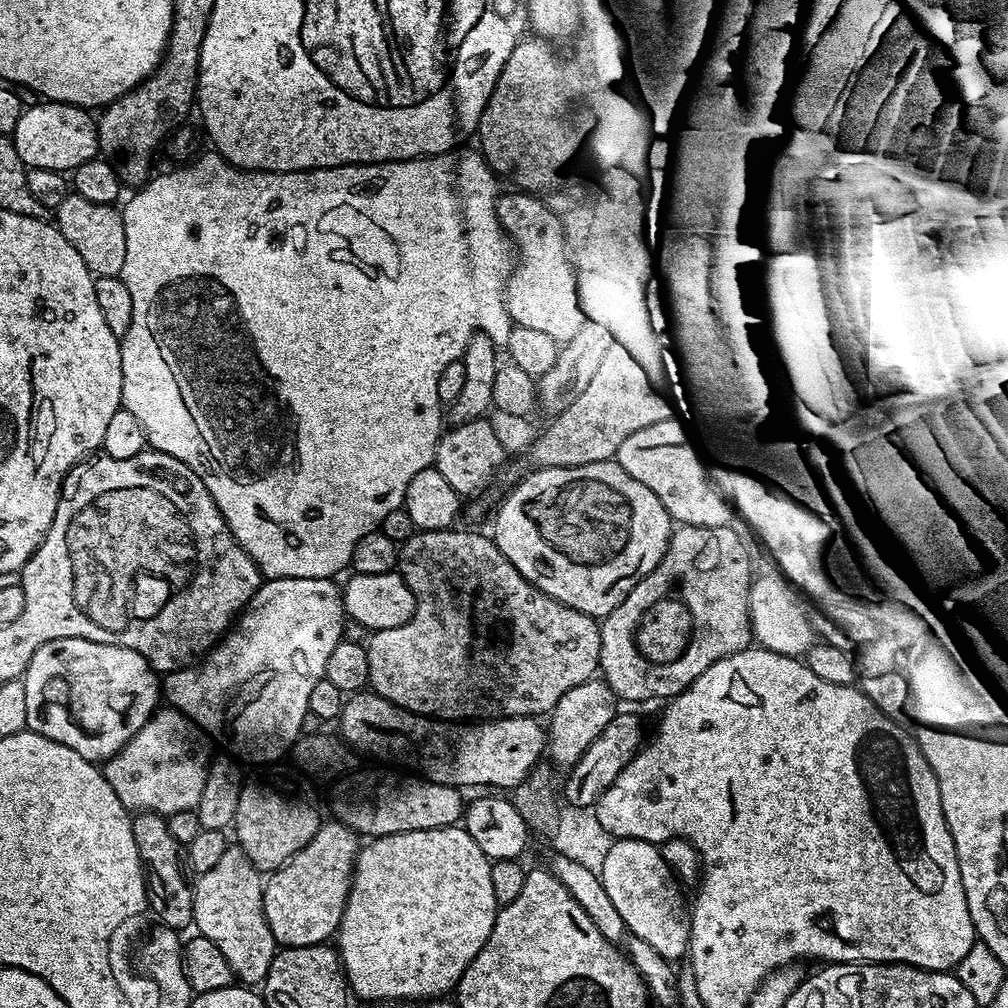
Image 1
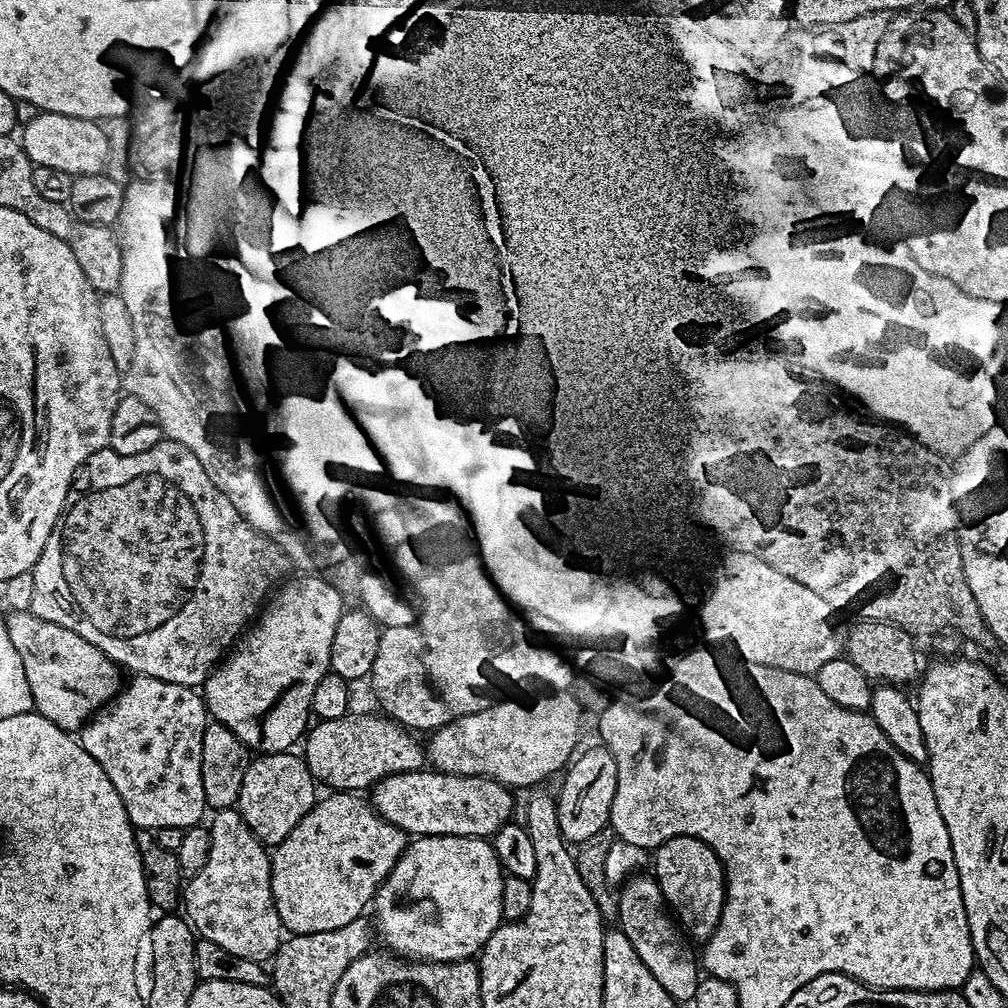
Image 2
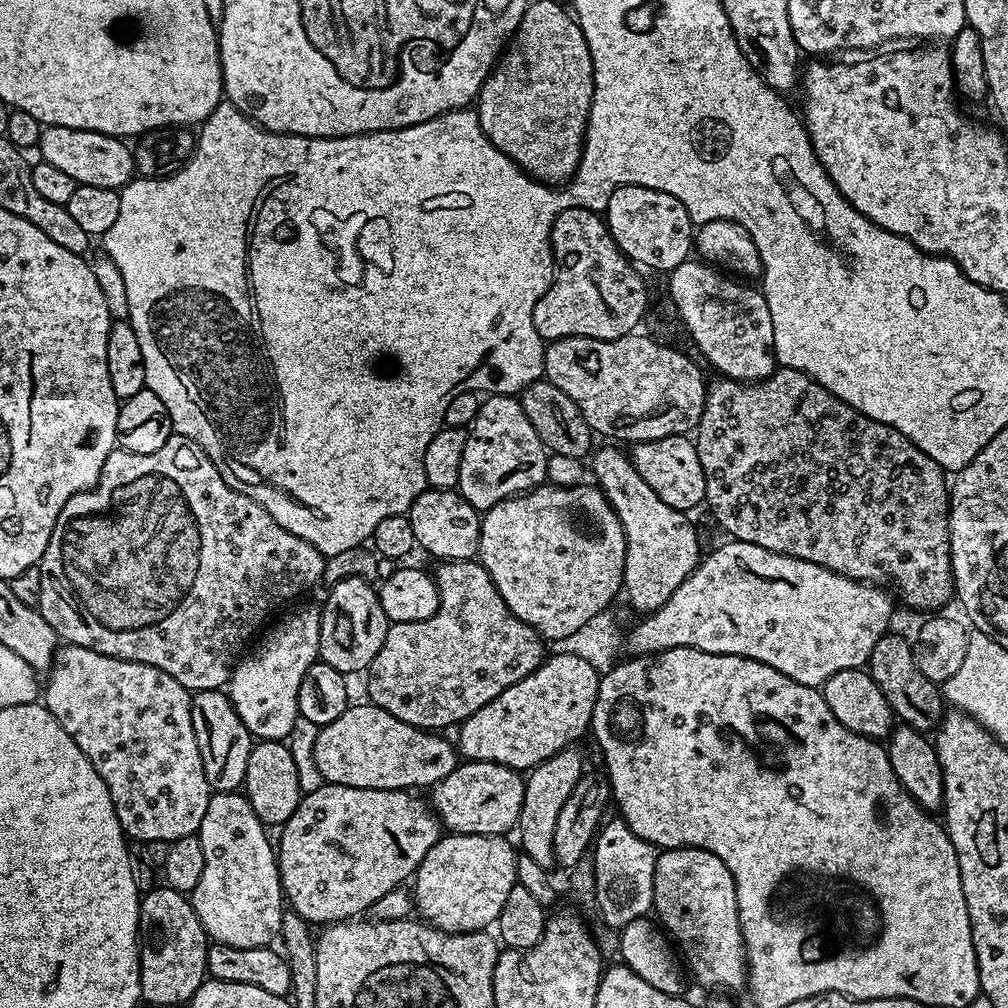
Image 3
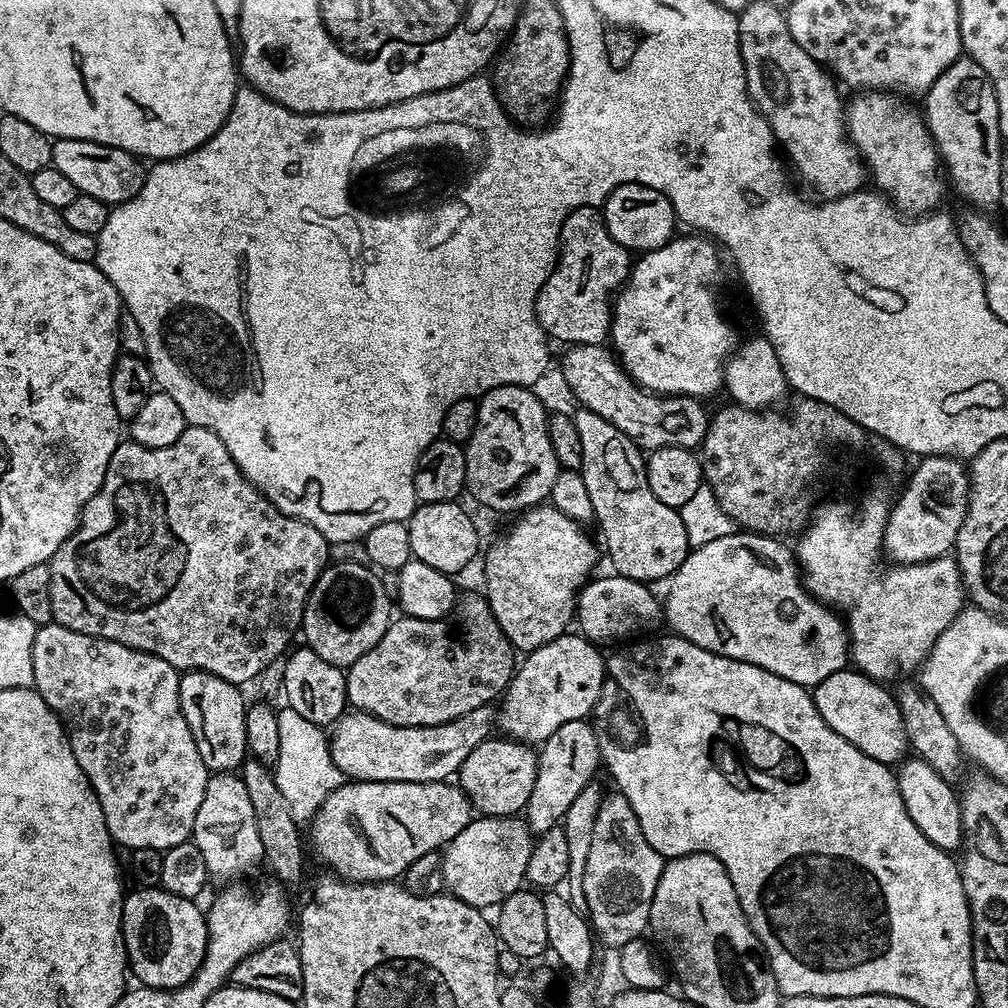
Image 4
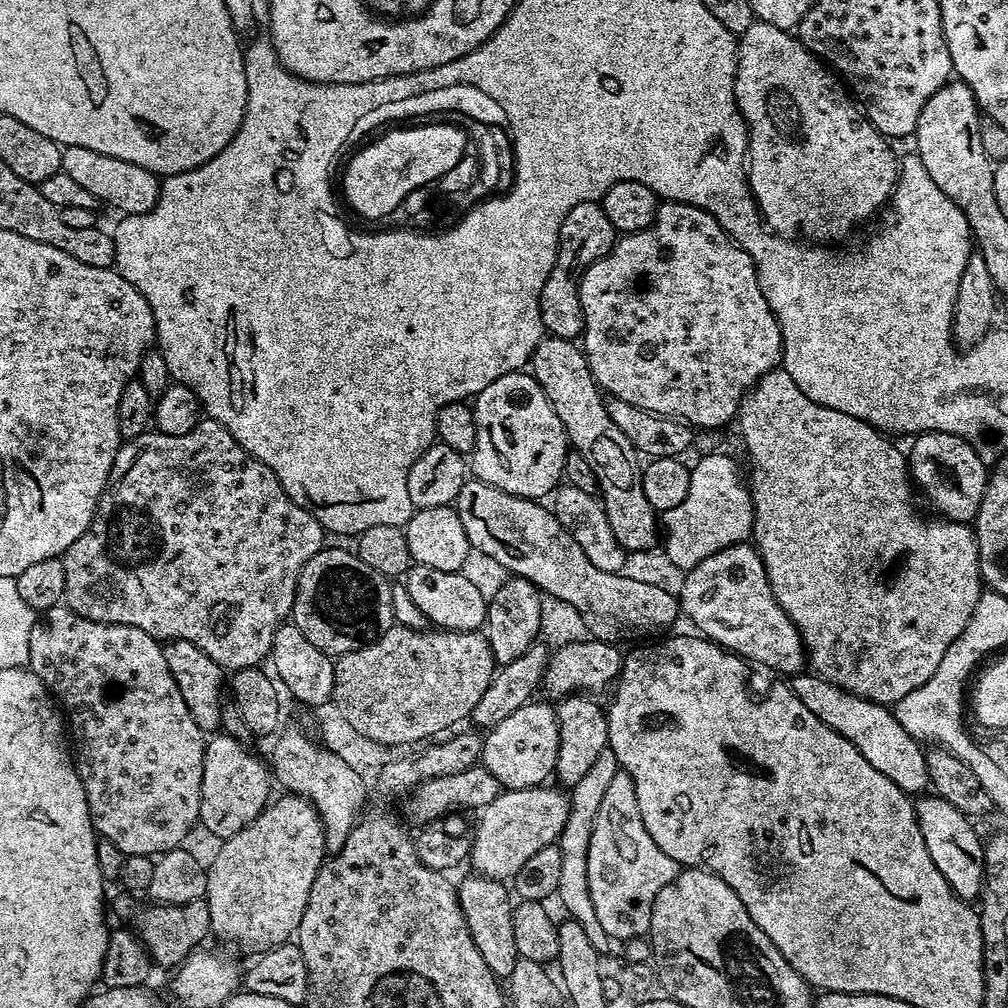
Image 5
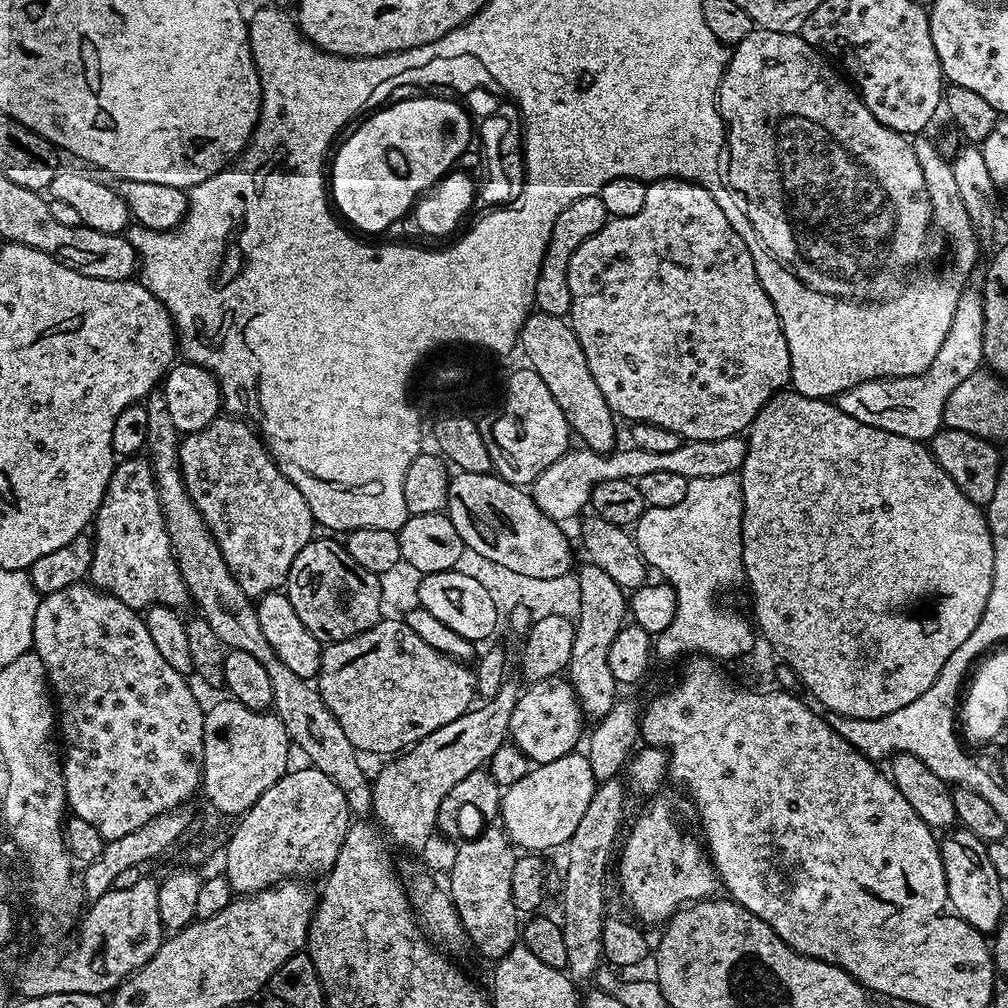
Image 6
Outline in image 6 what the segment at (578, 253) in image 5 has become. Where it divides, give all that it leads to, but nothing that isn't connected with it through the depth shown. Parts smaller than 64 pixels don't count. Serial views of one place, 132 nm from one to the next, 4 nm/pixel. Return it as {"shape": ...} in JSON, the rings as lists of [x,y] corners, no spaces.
{"shape":[[[587,196],[578,198],[558,214],[554,222],[554,230],[550,234],[550,242],[546,246],[546,254],[542,258],[542,266],[538,270],[538,282],[534,286],[536,295],[535,307],[548,315],[567,317],[572,311],[572,299],[570,298],[570,282],[568,281],[568,267],[570,258],[574,258],[574,250],[586,242],[602,226],[608,223],[610,217],[606,206],[602,206],[602,198],[598,196]]]}

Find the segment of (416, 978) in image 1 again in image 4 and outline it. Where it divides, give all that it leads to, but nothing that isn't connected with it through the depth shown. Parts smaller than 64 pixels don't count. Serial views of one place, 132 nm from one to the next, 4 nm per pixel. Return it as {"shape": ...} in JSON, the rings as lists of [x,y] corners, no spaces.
{"shape":[[[480,816],[473,818],[443,849],[444,865],[440,872],[444,875],[444,884],[449,893],[466,902],[470,906],[481,910],[495,909],[510,894],[521,891],[525,883],[526,862],[530,862],[532,845],[534,843],[533,833],[529,832],[527,823],[515,816]]]}

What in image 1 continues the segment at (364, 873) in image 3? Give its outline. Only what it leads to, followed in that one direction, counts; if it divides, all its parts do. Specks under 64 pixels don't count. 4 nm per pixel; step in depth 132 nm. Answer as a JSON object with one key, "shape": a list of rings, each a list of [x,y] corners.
{"shape":[[[321,823],[314,838],[264,880],[264,913],[270,926],[270,934],[274,934],[277,945],[285,948],[301,948],[323,944],[335,937],[336,929],[340,926],[344,908],[348,905],[348,891],[352,888],[352,871],[356,869],[356,854],[362,844],[357,833],[347,828],[345,824],[331,823]]]}

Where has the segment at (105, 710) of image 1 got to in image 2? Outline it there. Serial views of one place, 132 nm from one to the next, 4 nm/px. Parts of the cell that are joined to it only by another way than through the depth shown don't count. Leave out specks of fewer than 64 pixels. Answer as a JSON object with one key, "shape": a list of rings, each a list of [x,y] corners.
{"shape":[[[30,610],[9,611],[7,615],[10,642],[22,654],[22,670],[26,670],[26,682],[30,682],[33,709],[50,718],[63,732],[79,733],[94,714],[116,699],[122,688],[121,669],[74,630],[46,622]]]}

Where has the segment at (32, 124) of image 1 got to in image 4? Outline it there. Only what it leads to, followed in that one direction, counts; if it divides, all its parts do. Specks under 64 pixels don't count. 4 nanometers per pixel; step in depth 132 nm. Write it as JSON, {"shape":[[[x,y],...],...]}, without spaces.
{"shape":[[[78,138],[57,139],[53,143],[51,167],[62,170],[62,174],[66,174],[70,182],[74,182],[79,195],[98,198],[109,206],[134,198],[134,194],[142,190],[146,171],[145,165],[126,150],[118,150],[114,146],[102,146],[98,142],[86,142]]]}

